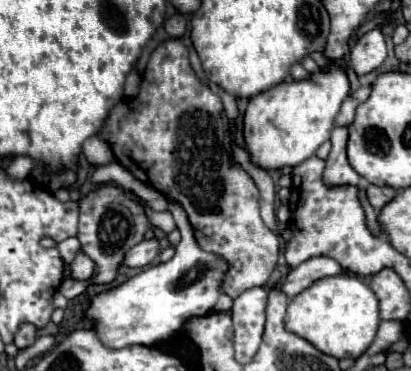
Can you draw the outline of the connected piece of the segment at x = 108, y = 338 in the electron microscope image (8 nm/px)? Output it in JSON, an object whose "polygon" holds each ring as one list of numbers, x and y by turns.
{"polygon":[[169,202,169,212,173,214,175,224,183,236,177,244,175,256,165,264,149,266,147,270,135,274,127,282,97,294,87,308,85,318,93,322,99,340,107,348,117,350,133,344,151,346,155,342,167,340,175,332,179,332,185,320,193,316,205,316,207,312,211,312,219,298,219,286,227,272,225,260,197,246,187,214,181,210,179,204]]}

